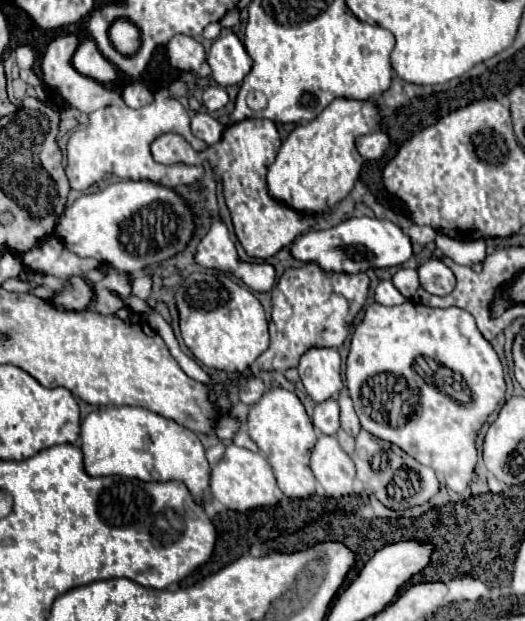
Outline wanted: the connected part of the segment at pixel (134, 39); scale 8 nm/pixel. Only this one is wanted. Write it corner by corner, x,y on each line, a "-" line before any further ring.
119,18
109,28
109,38
113,46
124,55
132,55
137,52
141,45
141,34
133,22
127,18

